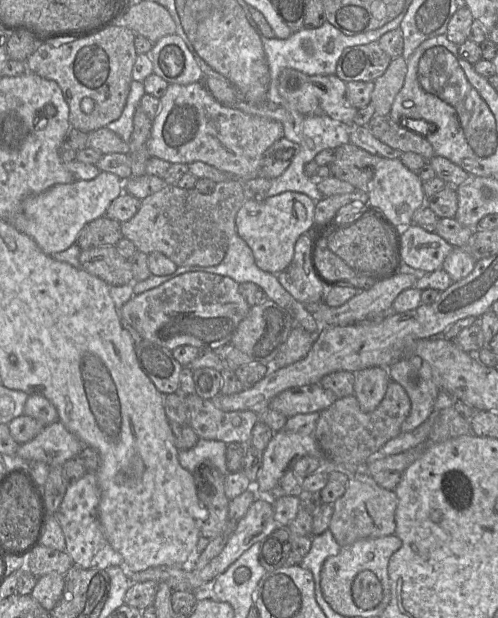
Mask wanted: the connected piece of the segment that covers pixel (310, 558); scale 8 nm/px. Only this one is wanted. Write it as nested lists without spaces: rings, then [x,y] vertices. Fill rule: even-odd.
[[[330,530],[311,539],[311,549],[302,558],[301,566],[311,571],[314,582],[320,583],[320,574],[324,561],[340,552],[341,547],[336,542]]]

